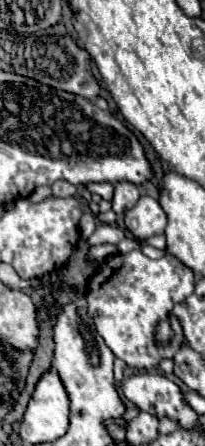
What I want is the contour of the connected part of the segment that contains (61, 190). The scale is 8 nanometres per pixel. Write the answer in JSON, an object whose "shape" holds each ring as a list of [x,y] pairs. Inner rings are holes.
{"shape":[[[57,180],[53,186],[53,196],[75,196],[75,192],[77,192],[77,188],[71,184],[71,182],[67,182],[67,180]]]}

